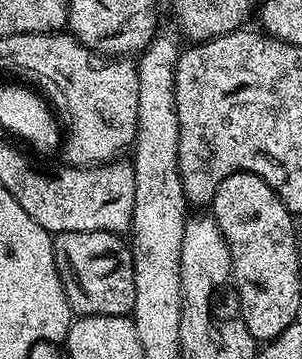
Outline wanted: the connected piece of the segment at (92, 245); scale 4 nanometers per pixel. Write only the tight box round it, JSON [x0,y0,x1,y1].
[53,232,136,316]

